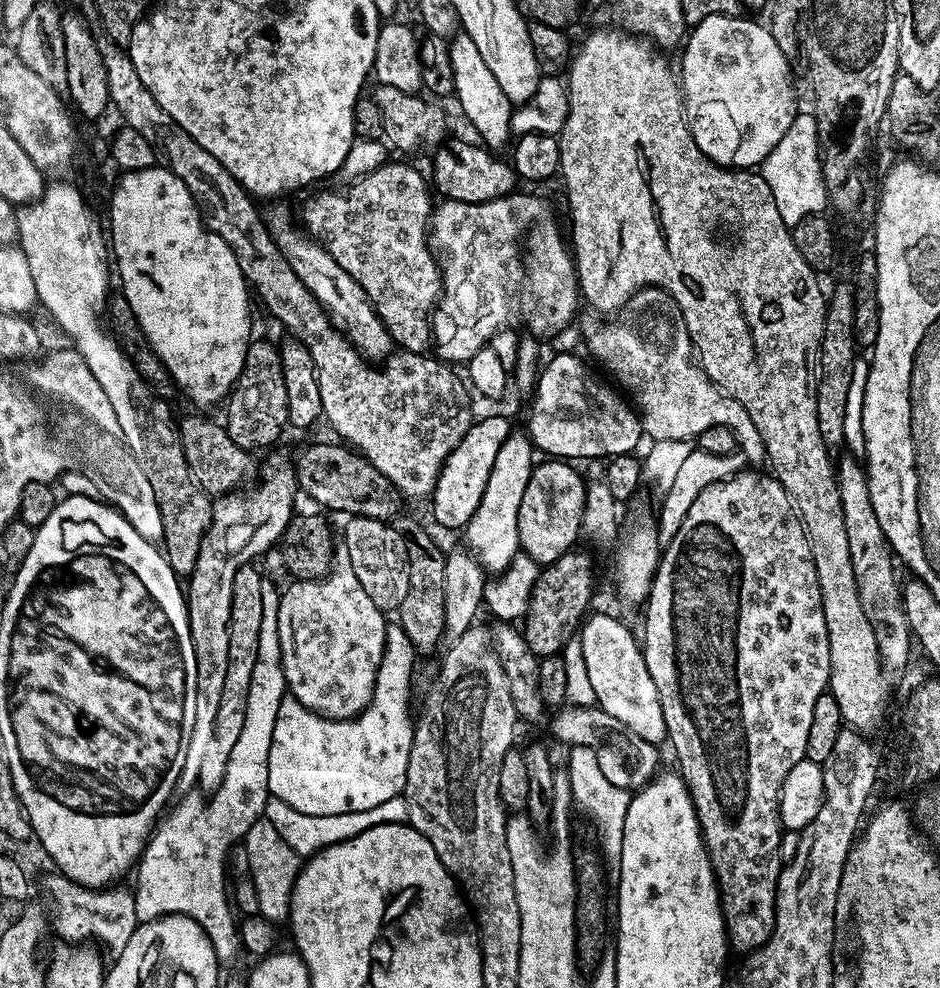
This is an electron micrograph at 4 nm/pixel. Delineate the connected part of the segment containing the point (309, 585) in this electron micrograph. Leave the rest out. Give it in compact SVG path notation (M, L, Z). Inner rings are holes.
M351 570L336 571L319 580L296 580L281 591L278 642L290 695L327 720L351 720L372 701L388 624Z

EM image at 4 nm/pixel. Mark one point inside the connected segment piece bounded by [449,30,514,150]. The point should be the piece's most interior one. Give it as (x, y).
(482, 101)

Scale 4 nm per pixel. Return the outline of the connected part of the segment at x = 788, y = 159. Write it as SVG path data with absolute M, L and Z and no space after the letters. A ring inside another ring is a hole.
M801 111L794 122L790 122L790 130L782 134L778 146L770 150L763 164L759 165L758 172L764 177L766 186L770 186L770 194L774 194L774 202L778 206L778 214L782 214L784 224L797 224L802 222L802 218L823 213L829 207L828 191L824 188L820 165L818 126L811 111Z

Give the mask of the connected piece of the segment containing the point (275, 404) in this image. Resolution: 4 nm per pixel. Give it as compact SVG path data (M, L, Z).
M253 339L246 350L242 374L227 397L228 436L239 448L268 448L289 427L286 406L286 378L282 378L280 349L268 340Z

